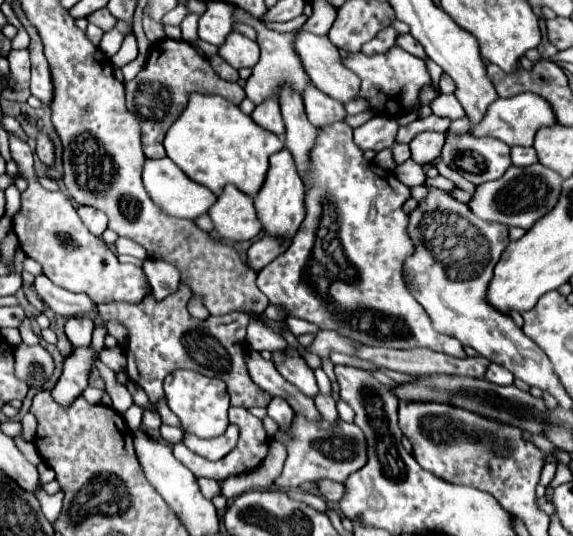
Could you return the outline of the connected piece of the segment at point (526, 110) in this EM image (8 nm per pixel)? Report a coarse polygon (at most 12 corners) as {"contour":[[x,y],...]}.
{"contour":[[525,92],[495,100],[471,132],[531,146],[553,108]]}

